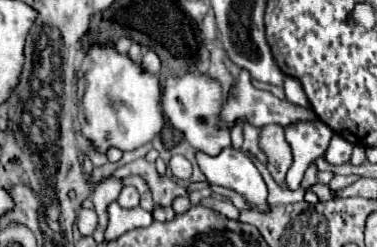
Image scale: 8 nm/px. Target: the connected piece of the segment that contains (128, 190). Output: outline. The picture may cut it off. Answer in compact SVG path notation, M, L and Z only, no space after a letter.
M123 187L121 193L119 193L119 199L117 203L125 209L131 209L131 207L137 207L139 205L139 191L135 187Z

